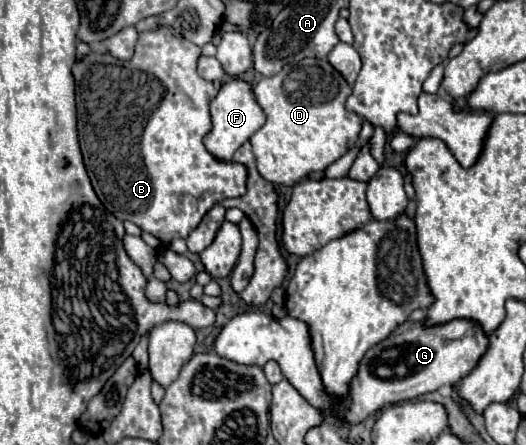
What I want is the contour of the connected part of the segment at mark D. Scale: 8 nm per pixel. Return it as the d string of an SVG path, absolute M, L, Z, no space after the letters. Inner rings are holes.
M302 59L296 65L286 65L274 77L260 79L254 87L254 95L268 119L250 137L260 175L274 185L296 185L310 173L324 171L330 163L350 151L356 145L362 127L362 119L346 109L346 99L350 97L350 93L352 89L346 79L326 59Z

